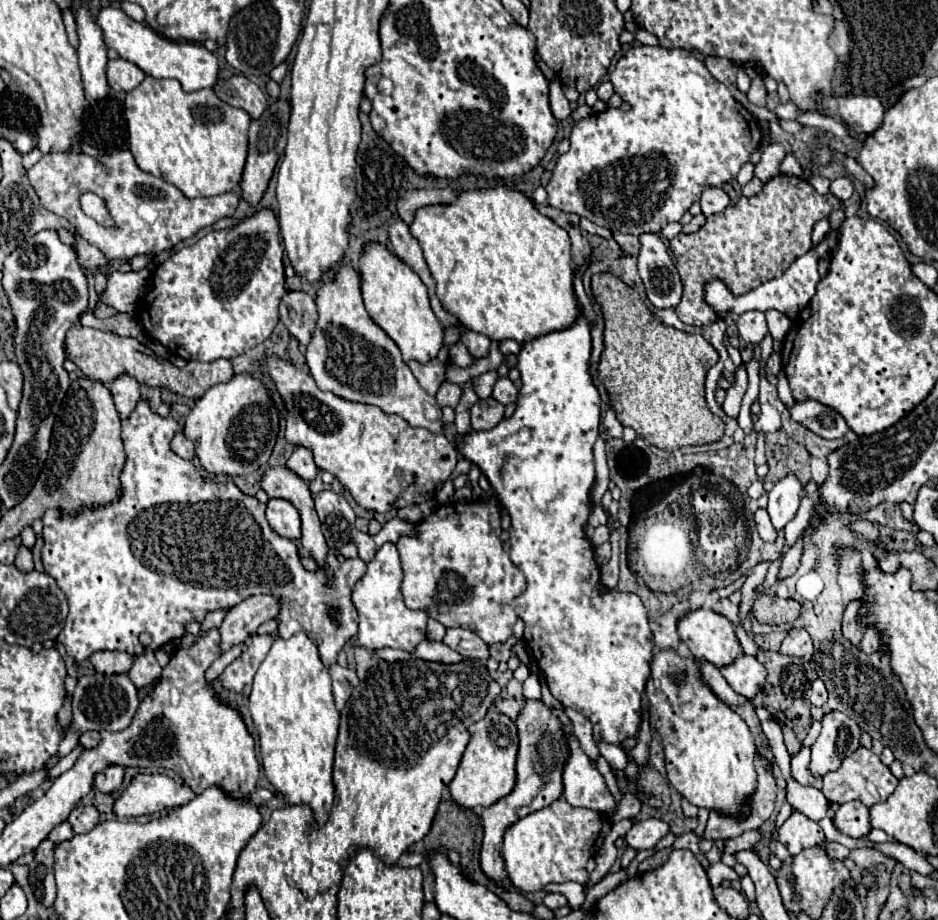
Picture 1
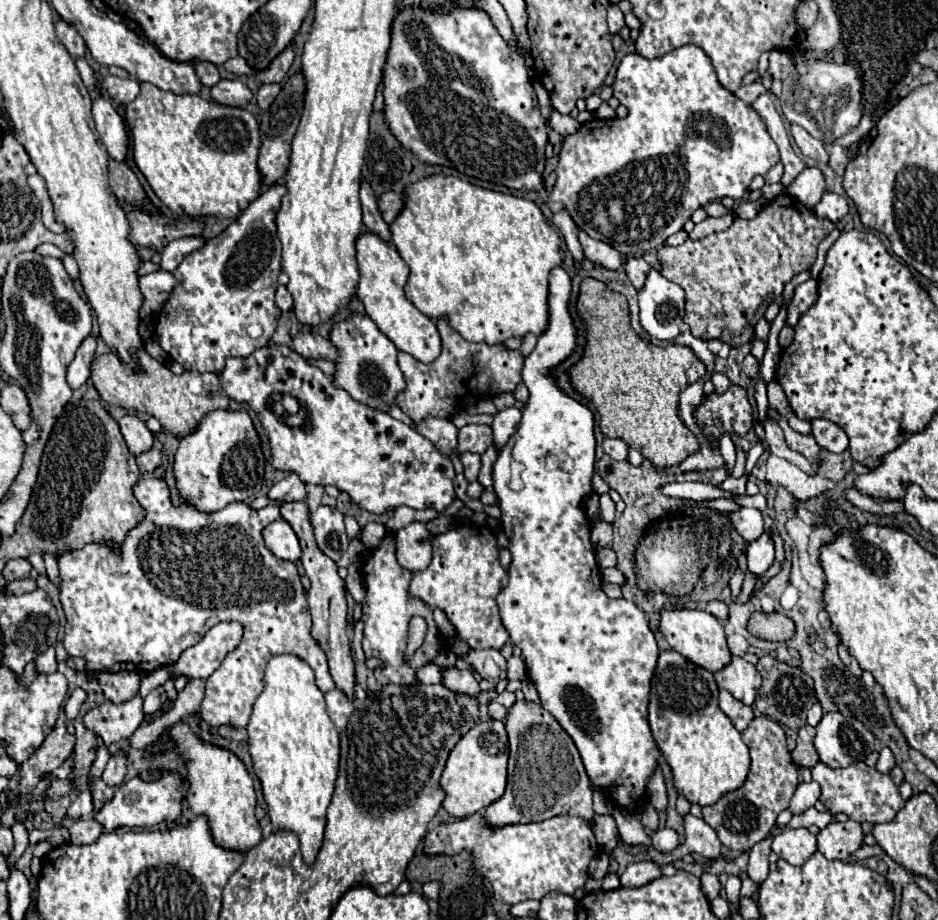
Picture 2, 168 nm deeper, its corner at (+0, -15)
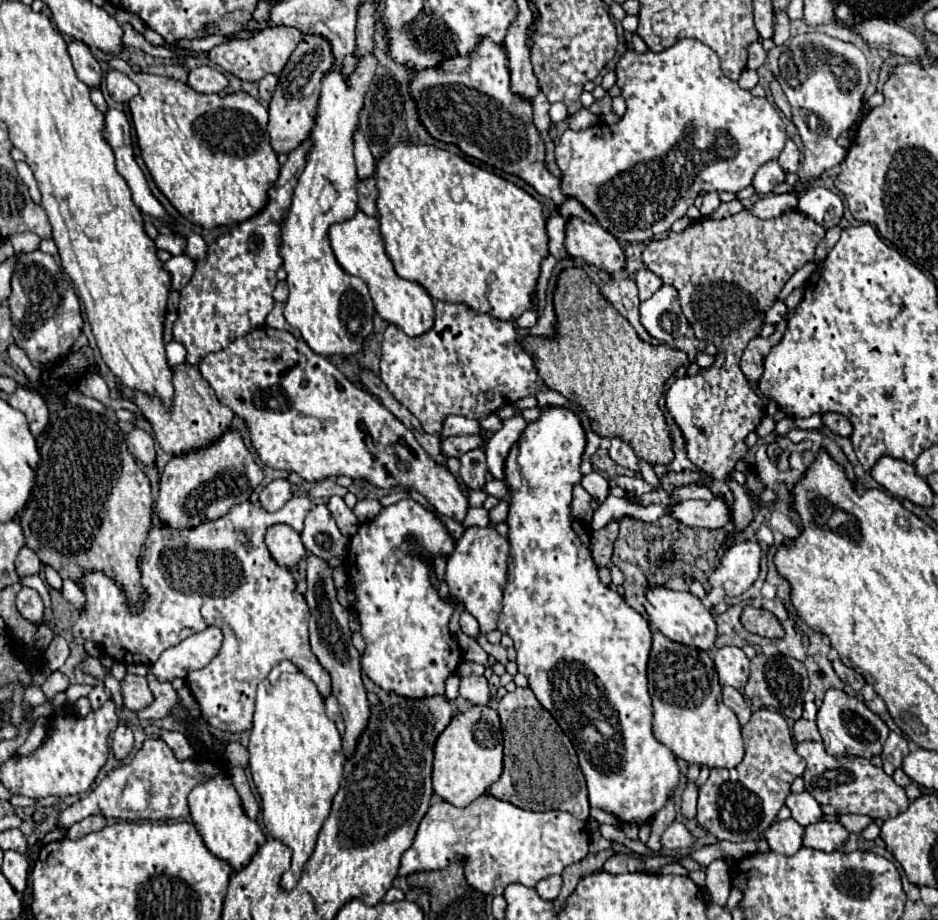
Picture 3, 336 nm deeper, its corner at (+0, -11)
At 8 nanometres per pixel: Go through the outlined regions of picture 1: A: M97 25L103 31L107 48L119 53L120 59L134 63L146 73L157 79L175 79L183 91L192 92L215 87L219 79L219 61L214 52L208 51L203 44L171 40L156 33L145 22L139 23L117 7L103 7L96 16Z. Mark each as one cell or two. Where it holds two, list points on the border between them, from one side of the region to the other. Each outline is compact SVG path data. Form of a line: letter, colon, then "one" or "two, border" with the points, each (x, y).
A: one

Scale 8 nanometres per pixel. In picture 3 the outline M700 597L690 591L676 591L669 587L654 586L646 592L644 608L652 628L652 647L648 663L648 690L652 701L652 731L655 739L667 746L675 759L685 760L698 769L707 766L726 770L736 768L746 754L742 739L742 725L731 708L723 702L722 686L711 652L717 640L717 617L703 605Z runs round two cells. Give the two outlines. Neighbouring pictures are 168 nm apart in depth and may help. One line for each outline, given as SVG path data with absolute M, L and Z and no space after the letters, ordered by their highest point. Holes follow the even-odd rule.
M654 586L646 592L644 608L647 612L650 627L659 630L663 636L677 642L686 644L698 650L713 652L717 640L717 617L709 608L703 605L700 597L690 591L676 591L669 587Z
M652 629L652 639L648 663L648 690L652 701L652 731L655 739L667 746L673 752L675 759L685 760L689 766L696 765L698 769L707 766L709 770L736 768L746 754L742 725L735 712L723 702L722 686L711 652L673 642L655 629Z

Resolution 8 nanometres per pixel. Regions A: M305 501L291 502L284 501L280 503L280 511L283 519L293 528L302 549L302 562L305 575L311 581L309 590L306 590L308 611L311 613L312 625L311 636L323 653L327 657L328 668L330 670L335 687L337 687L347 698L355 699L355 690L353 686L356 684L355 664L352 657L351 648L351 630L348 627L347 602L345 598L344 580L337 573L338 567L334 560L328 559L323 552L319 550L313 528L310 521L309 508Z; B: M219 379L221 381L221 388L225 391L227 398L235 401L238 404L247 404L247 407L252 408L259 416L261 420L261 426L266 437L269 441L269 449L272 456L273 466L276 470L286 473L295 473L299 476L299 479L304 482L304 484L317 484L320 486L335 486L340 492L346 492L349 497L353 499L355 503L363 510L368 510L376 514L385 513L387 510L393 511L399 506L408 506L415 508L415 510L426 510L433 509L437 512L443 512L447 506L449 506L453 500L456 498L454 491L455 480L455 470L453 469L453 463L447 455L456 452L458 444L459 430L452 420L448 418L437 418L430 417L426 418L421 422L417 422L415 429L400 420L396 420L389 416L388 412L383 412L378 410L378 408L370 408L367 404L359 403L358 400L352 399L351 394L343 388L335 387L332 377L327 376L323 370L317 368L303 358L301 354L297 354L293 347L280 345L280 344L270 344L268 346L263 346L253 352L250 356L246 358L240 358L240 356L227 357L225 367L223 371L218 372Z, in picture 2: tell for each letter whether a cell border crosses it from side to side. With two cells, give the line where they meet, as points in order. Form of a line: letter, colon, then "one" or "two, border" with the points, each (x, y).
A: one
B: two, border (415, 429), (431, 442), (446, 455)

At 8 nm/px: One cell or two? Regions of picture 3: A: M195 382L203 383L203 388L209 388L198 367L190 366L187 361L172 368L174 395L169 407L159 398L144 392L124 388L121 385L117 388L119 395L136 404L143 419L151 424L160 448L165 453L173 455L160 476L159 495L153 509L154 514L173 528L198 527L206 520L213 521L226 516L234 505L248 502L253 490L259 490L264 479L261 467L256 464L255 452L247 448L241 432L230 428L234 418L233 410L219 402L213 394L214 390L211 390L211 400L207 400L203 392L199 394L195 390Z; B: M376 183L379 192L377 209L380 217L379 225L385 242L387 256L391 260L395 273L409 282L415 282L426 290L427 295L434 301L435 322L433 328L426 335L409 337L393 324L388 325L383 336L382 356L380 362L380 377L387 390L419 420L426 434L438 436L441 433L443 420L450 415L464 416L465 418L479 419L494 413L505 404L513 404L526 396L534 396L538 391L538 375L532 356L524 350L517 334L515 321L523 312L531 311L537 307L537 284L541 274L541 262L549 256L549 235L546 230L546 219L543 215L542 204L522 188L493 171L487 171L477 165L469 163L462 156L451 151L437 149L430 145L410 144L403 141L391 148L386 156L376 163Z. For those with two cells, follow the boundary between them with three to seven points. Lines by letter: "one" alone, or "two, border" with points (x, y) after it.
A: two, border (229, 428), (226, 428), (202, 447), (189, 448), (186, 451), (173, 455)
B: two, border (434, 301), (441, 299), (449, 303), (460, 303), (479, 313), (514, 322)

